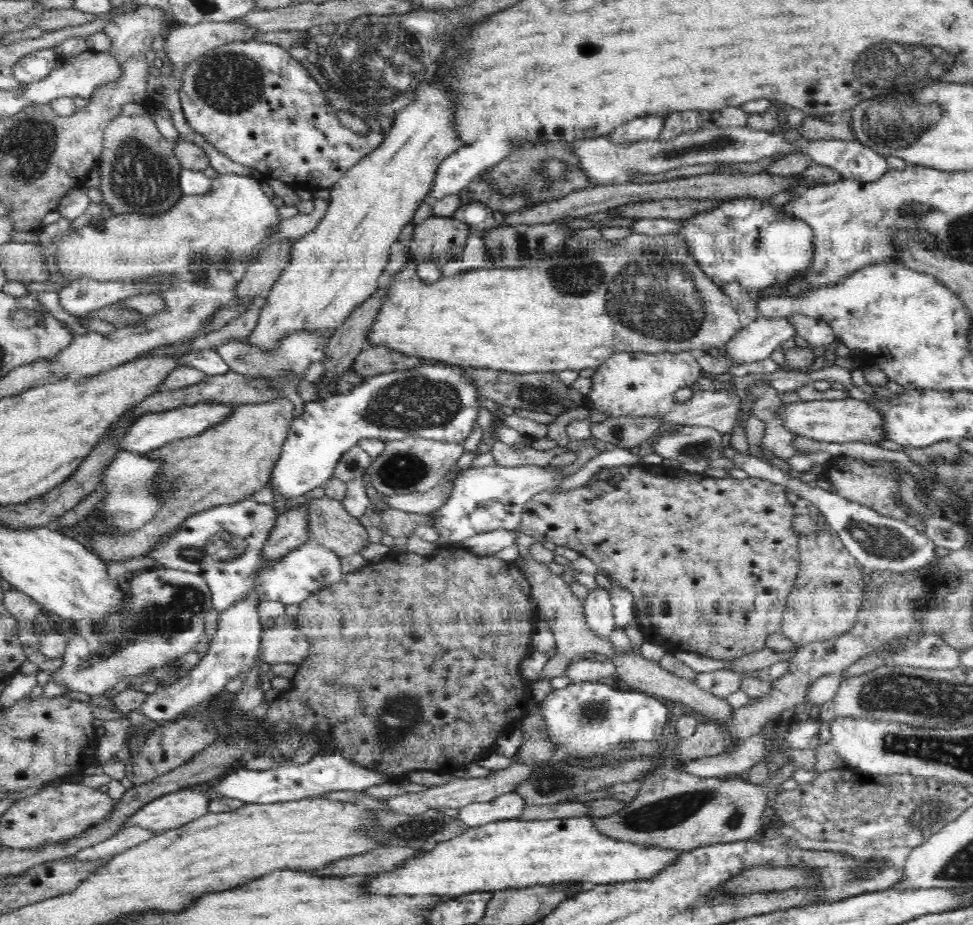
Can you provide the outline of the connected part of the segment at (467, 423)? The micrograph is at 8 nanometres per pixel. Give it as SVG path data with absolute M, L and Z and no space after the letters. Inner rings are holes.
M424 364L424 366L411 367L404 371L395 371L392 373L385 373L382 375L377 375L374 377L366 377L366 382L355 386L348 393L339 394L337 396L329 397L325 401L315 400L310 403L305 404L304 414L299 418L294 418L292 424L290 425L288 436L283 444L283 449L281 452L281 457L278 458L277 466L274 468L273 474L271 475L271 480L269 484L272 487L272 493L281 494L287 500L290 498L296 498L297 496L306 494L310 492L313 488L322 487L328 479L333 476L333 471L336 469L337 462L342 458L342 455L348 450L352 449L354 446L358 446L360 440L364 438L374 438L375 440L383 440L385 442L392 441L402 441L406 437L413 434L414 436L422 437L423 440L432 440L437 442L450 442L451 444L462 445L462 442L468 438L468 434L472 432L474 424L476 424L476 418L478 418L478 410L480 410L480 404L478 400L484 398L484 396L478 396L478 388L476 388L478 383L472 378L467 378L465 372L459 370L458 367L454 365L442 364Z

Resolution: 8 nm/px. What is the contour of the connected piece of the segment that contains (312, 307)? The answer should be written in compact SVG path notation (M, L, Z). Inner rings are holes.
M440 84L422 85L416 100L404 110L398 110L397 117L390 120L384 141L368 157L349 168L330 188L329 205L320 224L292 244L289 262L266 294L266 304L260 310L250 338L247 338L248 345L273 356L281 348L281 342L294 333L332 336L353 310L378 290L380 270L387 265L391 246L400 237L402 228L411 222L416 208L432 192L441 162L462 146L452 128L451 105L443 91Z

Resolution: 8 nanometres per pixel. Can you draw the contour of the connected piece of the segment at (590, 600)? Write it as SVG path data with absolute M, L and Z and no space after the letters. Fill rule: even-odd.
M594 588L583 600L587 628L603 640L609 638L616 628L610 593L605 588Z

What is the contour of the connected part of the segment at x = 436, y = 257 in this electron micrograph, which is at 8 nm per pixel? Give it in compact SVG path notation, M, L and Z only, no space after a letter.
M432 215L422 224L414 226L412 239L406 246L408 259L416 265L425 262L459 262L466 239L470 236L470 225L452 217Z

